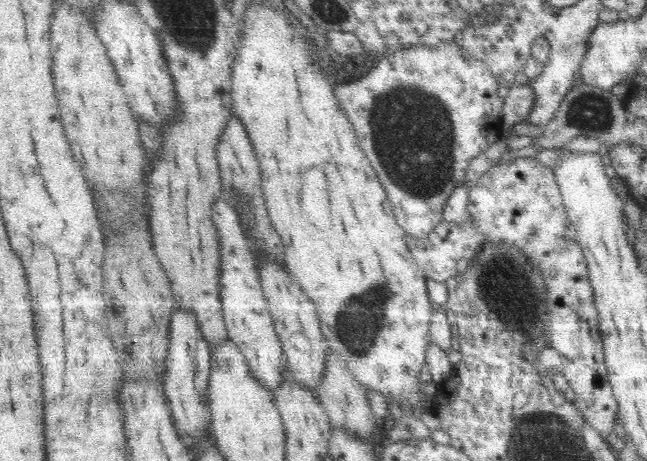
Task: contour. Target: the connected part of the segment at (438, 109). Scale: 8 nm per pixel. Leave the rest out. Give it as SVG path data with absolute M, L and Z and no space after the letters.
M454 41L450 43L442 42L438 46L424 45L399 49L393 54L381 56L372 66L372 70L364 78L334 86L334 95L338 99L339 106L348 116L350 123L354 127L356 136L358 137L358 145L366 153L366 158L370 161L370 164L377 173L379 182L385 189L388 200L392 205L395 219L400 225L400 228L403 228L403 231L407 233L407 236L420 240L420 238L428 236L438 222L444 223L442 210L448 198L450 198L450 194L457 188L456 184L460 186L471 176L469 172L471 160L482 156L484 150L488 150L491 144L496 144L498 138L502 136L503 115L501 109L504 105L504 99L498 95L500 88L503 87L495 80L488 66L484 65L480 60L472 58L470 54L467 54Z

